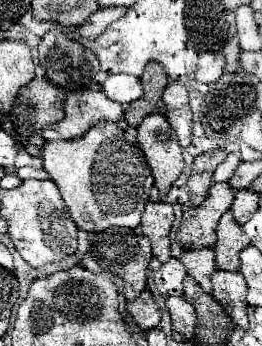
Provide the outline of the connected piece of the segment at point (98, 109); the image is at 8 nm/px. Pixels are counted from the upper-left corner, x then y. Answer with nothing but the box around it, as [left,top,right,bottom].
[42,91,122,141]

